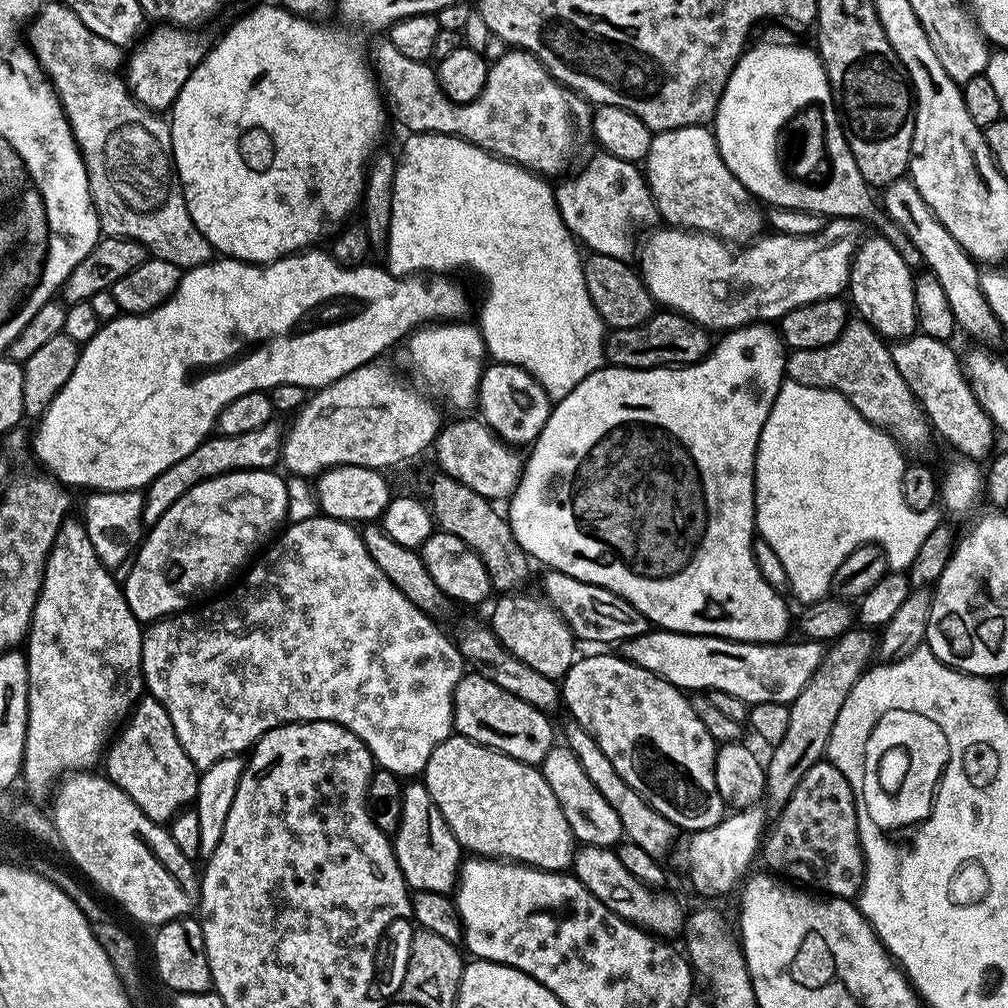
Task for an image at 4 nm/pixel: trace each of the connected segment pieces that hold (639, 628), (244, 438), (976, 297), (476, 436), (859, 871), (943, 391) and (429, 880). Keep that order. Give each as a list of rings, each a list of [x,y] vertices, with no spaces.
[[[551,570],[543,574],[545,575],[543,595],[557,614],[566,621],[568,629],[572,631],[577,641],[593,640],[596,644],[615,645],[617,642],[629,640],[649,631],[650,625],[646,617],[634,606],[630,606],[626,598],[602,586],[594,586],[590,582],[578,582],[578,578],[570,578],[570,574]]]
[[[273,422],[258,430],[250,430],[250,434],[234,434],[233,436],[213,434],[207,440],[202,441],[197,448],[190,450],[190,454],[186,454],[186,458],[182,458],[182,462],[174,462],[174,466],[170,466],[170,470],[162,470],[162,474],[158,474],[158,478],[154,478],[148,483],[147,489],[143,493],[143,523],[148,526],[156,524],[158,518],[162,518],[162,514],[166,514],[166,510],[170,510],[170,506],[174,506],[174,502],[178,498],[182,498],[182,494],[186,494],[186,490],[190,490],[195,484],[201,484],[204,480],[209,480],[215,476],[225,476],[228,472],[275,469],[277,467],[275,464],[278,464],[282,456],[282,428],[279,428],[278,424]]]
[[[911,179],[895,180],[883,189],[882,195],[889,218],[904,231],[905,238],[916,247],[917,254],[924,259],[923,267],[936,276],[942,290],[946,290],[950,310],[954,310],[957,329],[961,333],[965,332],[966,335],[973,336],[981,345],[992,346],[996,339],[1001,339],[1002,333],[995,314],[990,310],[982,294],[981,269],[977,261],[967,256],[962,246],[958,246],[958,242],[950,238],[950,230],[946,230],[942,222],[938,222],[938,218],[922,198],[922,194],[918,194],[918,190],[912,185]]]
[[[456,419],[460,420],[453,424],[445,423],[433,441],[432,455],[436,458],[437,469],[493,502],[509,499],[523,472],[523,457],[519,457],[511,445],[495,436],[483,419]]]
[[[827,759],[819,760],[806,778],[798,782],[786,806],[777,815],[776,824],[769,829],[762,844],[764,856],[773,873],[799,882],[815,891],[838,896],[840,899],[853,899],[859,895],[859,888],[864,883],[864,854],[860,846],[860,835],[857,832],[857,793],[853,792],[850,782]]]
[[[913,334],[907,340],[902,340],[891,345],[894,366],[898,366],[898,374],[906,378],[906,386],[916,396],[916,400],[924,409],[928,416],[928,422],[932,425],[935,435],[940,436],[952,448],[957,448],[961,457],[977,462],[983,461],[983,456],[992,448],[992,434],[994,435],[994,425],[989,418],[986,410],[978,402],[978,398],[973,394],[968,379],[965,376],[965,370],[961,361],[956,358],[956,352],[952,349],[951,343],[930,338],[923,334]]]
[[[423,782],[405,783],[403,790],[398,830],[391,837],[398,866],[412,892],[451,893],[460,879],[462,849],[458,838],[454,838],[446,818],[442,818],[442,810],[438,810]]]

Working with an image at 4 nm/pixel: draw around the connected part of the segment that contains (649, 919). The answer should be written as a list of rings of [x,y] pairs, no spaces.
[[[586,844],[576,849],[576,857],[572,860],[571,871],[577,880],[594,894],[609,910],[618,914],[623,920],[629,920],[646,932],[661,938],[679,937],[686,919],[685,909],[680,909],[680,904],[672,896],[667,896],[667,891],[653,891],[647,884],[638,882],[634,874],[622,866],[612,848],[599,848],[593,844]]]

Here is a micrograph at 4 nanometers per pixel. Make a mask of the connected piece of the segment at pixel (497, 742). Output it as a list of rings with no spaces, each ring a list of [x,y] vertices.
[[[469,671],[458,682],[452,699],[452,726],[467,740],[478,742],[484,748],[495,748],[510,758],[533,766],[543,765],[546,754],[554,746],[552,724],[545,713],[539,712],[530,702],[522,702],[514,694],[494,686],[490,678],[482,678]]]

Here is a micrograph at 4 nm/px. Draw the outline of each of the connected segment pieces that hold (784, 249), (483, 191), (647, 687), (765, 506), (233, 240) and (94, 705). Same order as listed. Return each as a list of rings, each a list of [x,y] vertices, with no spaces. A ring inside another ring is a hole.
[[[840,222],[836,229],[825,227],[824,231],[811,236],[765,235],[743,246],[733,247],[718,236],[710,236],[695,230],[675,226],[657,227],[644,245],[639,245],[638,271],[652,299],[661,309],[679,312],[688,320],[709,330],[731,330],[746,324],[776,322],[792,308],[825,300],[828,296],[839,297],[847,289],[852,258],[858,247],[857,237],[852,237],[851,223]]]
[[[418,132],[407,138],[409,140],[404,144],[404,157],[402,155],[399,157],[394,174],[394,198],[392,199],[390,230],[386,245],[388,271],[393,276],[403,277],[417,274],[456,274],[459,268],[469,268],[470,271],[477,272],[484,279],[485,286],[488,287],[484,292],[484,305],[480,308],[480,320],[478,319],[478,327],[484,339],[487,355],[493,361],[513,364],[526,370],[539,382],[542,390],[546,390],[549,401],[555,402],[566,398],[566,394],[570,394],[570,390],[574,390],[574,386],[578,386],[578,382],[582,382],[590,374],[605,367],[606,325],[604,319],[598,314],[598,310],[594,310],[594,302],[590,302],[590,290],[586,290],[582,252],[572,233],[562,222],[560,211],[556,205],[553,185],[545,177],[528,171],[520,164],[494,156],[491,152],[474,146],[460,136],[443,136],[437,132]]]
[[[613,654],[613,656],[581,655],[570,666],[570,670],[565,676],[562,677],[562,704],[565,709],[568,707],[569,713],[567,715],[571,717],[571,719],[578,721],[583,728],[595,738],[598,746],[602,746],[602,754],[606,754],[606,758],[610,758],[614,770],[618,770],[618,774],[622,774],[624,781],[630,786],[634,786],[636,793],[638,793],[647,804],[654,806],[654,810],[658,810],[658,814],[662,814],[670,823],[676,825],[677,829],[697,832],[698,830],[706,830],[724,819],[726,815],[726,805],[724,799],[718,794],[717,782],[714,779],[714,766],[716,765],[716,750],[718,744],[717,741],[712,739],[710,730],[706,730],[706,726],[702,726],[698,714],[694,714],[691,699],[689,699],[681,689],[675,688],[673,684],[666,682],[662,678],[658,678],[652,672],[642,670],[637,664],[632,664],[619,654]]]
[[[785,379],[774,398],[774,406],[770,406],[770,414],[766,418],[766,426],[762,426],[760,445],[756,451],[756,530],[759,539],[766,541],[774,550],[774,554],[778,554],[782,566],[786,566],[788,588],[801,600],[801,605],[807,606],[829,595],[834,570],[838,570],[838,566],[842,566],[842,562],[846,562],[846,558],[856,548],[862,547],[863,544],[876,544],[885,550],[893,550],[892,548],[914,550],[922,546],[922,542],[926,542],[930,533],[941,524],[942,516],[939,516],[939,511],[919,512],[910,510],[910,506],[906,506],[906,498],[902,498],[902,474],[905,467],[906,456],[900,445],[881,428],[866,422],[866,418],[862,418],[862,414],[858,414],[858,410],[850,406],[845,396],[838,394],[832,388],[802,386],[798,382]]]
[[[264,4],[253,12],[245,14],[228,28],[228,33],[205,51],[200,65],[186,78],[186,86],[178,94],[170,109],[172,130],[172,161],[176,164],[176,175],[184,190],[184,200],[188,203],[188,213],[217,253],[233,260],[250,264],[272,264],[281,256],[311,249],[315,240],[331,237],[349,219],[352,211],[361,207],[364,199],[364,182],[368,178],[368,165],[378,151],[376,143],[386,120],[386,101],[369,57],[360,49],[360,44],[348,32],[340,28],[327,28],[324,22],[317,22],[306,16],[298,16],[283,6],[275,8]]]
[[[65,519],[54,538],[54,546],[44,567],[38,602],[34,606],[32,626],[26,637],[28,725],[24,739],[22,784],[24,780],[32,796],[47,797],[53,791],[54,782],[65,774],[95,769],[101,763],[102,753],[114,729],[131,713],[137,700],[146,692],[142,670],[144,634],[141,621],[134,618],[124,597],[123,587],[112,577],[115,575],[98,558],[94,542],[90,542],[90,534],[86,534],[83,523],[79,519],[72,519]]]

